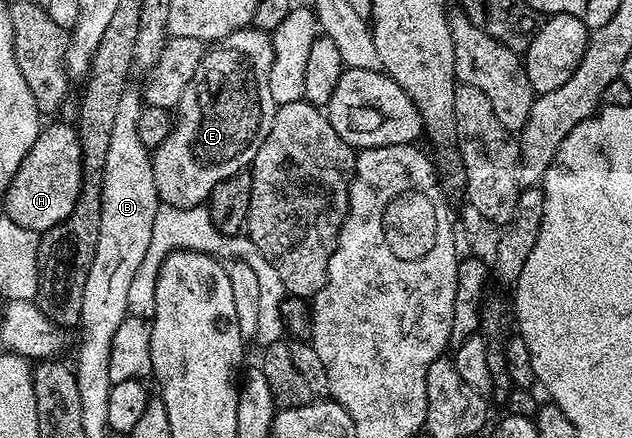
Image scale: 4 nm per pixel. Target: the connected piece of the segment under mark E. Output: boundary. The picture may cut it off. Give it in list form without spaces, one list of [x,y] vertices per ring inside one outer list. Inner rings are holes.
[[[255,28],[235,30],[230,36],[221,38],[219,42],[209,45],[205,49],[202,60],[198,64],[198,72],[194,72],[190,84],[186,84],[186,92],[182,92],[182,96],[174,108],[171,132],[165,136],[160,146],[151,151],[154,184],[158,188],[158,197],[165,207],[176,206],[180,210],[189,210],[191,206],[207,203],[210,192],[218,184],[222,184],[222,180],[234,176],[239,170],[247,170],[251,167],[254,156],[258,156],[258,148],[262,148],[262,140],[266,140],[266,135],[270,132],[270,124],[274,124],[274,116],[276,115],[276,101],[274,96],[270,96],[270,64],[273,60],[271,33]]]

